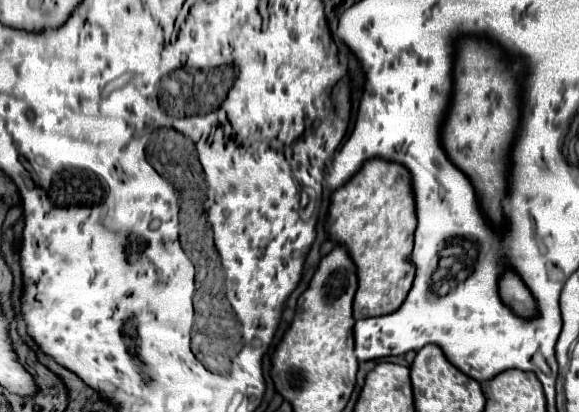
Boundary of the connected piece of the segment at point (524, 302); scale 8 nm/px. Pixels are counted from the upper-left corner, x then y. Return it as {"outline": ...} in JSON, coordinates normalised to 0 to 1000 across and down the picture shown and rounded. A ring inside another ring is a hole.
{"outline":[[[874,658],[874,663],[867,667],[864,716],[867,716],[867,726],[870,726],[888,755],[895,755],[895,765],[902,765],[902,769],[922,769],[922,765],[926,765],[922,726],[919,726],[915,706],[908,701],[908,692],[902,687],[902,677],[898,677],[891,663]]]}

